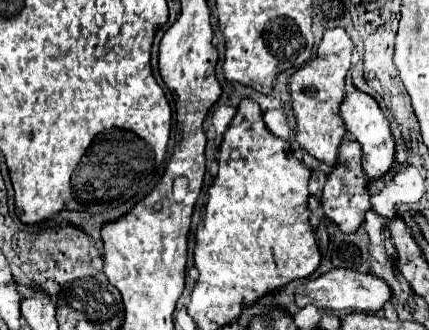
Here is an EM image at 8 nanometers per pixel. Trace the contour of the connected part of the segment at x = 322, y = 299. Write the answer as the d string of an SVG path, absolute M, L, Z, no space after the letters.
M334 268L316 280L310 280L304 286L296 288L296 304L300 308L312 304L316 308L328 308L328 310L352 310L352 312L366 312L374 314L384 308L384 304L392 298L390 286L372 274L362 274L348 268Z

